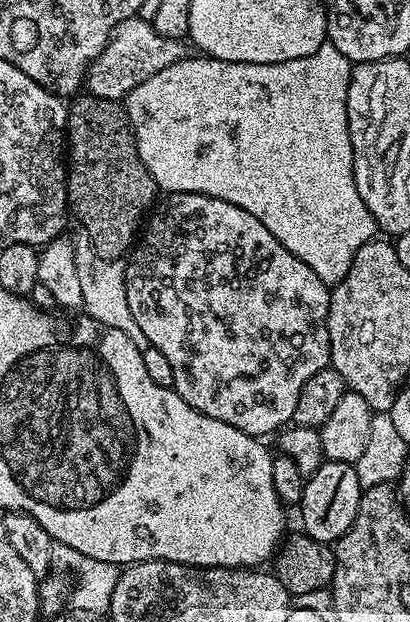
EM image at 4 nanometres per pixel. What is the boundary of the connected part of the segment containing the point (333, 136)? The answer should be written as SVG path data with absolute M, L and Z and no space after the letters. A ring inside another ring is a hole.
M324 41L316 51L309 53L309 57L297 57L293 61L284 63L234 63L233 61L221 61L210 57L198 57L199 59L190 59L184 57L179 59L173 65L161 69L161 73L153 73L147 81L141 81L137 89L128 93L125 106L127 108L127 120L131 123L131 132L135 134L135 144L137 153L149 169L153 177L156 188L163 193L197 193L198 195L208 195L217 197L221 201L229 201L229 205L237 205L245 209L245 213L253 213L293 257L305 261L317 277L328 285L340 283L349 273L349 265L353 265L353 257L357 257L357 249L365 245L370 239L376 238L377 228L373 213L361 201L361 193L357 193L357 181L353 177L353 145L349 141L349 121L347 120L347 98L349 97L349 81L351 80L351 68L353 64L337 49L333 44ZM243 139L256 139L257 142L263 143L263 155L259 163L239 163L239 158L244 155L245 158L251 159L255 151L247 147L242 151L239 146L242 145Z

